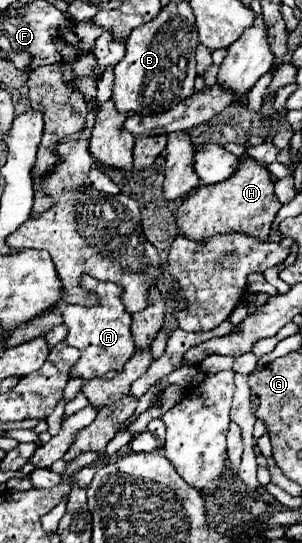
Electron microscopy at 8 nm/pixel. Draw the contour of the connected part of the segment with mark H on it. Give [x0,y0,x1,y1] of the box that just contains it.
[174,155,282,243]

